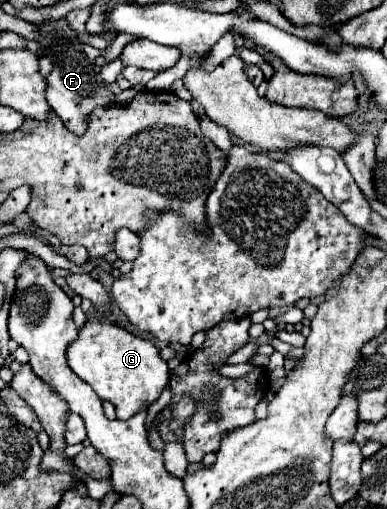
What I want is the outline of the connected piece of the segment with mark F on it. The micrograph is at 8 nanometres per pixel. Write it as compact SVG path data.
M64 18L52 20L52 22L46 20L38 24L38 30L40 30L38 42L44 50L48 50L42 56L52 58L54 62L52 72L46 78L46 100L52 106L52 110L60 116L60 120L68 126L68 130L72 130L74 134L82 134L86 128L86 116L96 106L106 106L116 100L116 96L96 80L94 60L100 56L100 52L90 44L80 42L78 34L68 26Z

